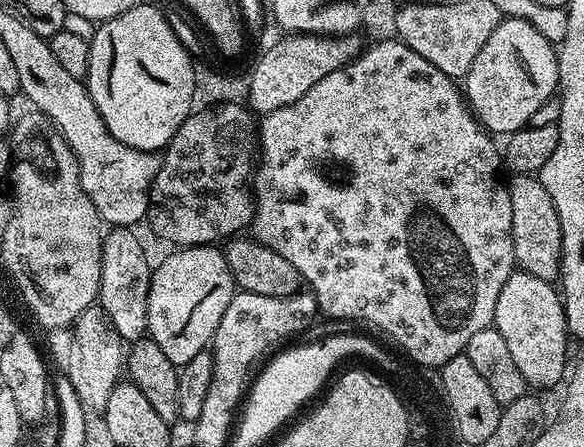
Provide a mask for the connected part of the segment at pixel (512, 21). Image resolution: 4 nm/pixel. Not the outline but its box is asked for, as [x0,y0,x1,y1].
[465,18,559,136]

